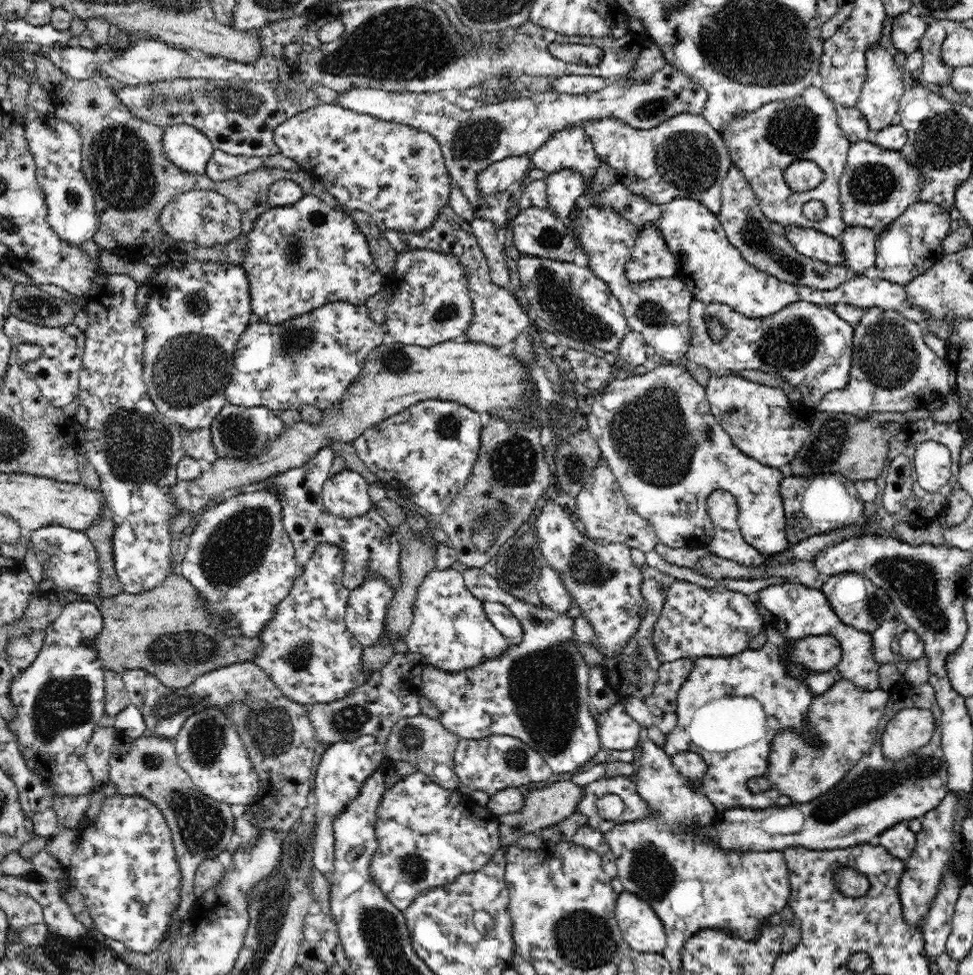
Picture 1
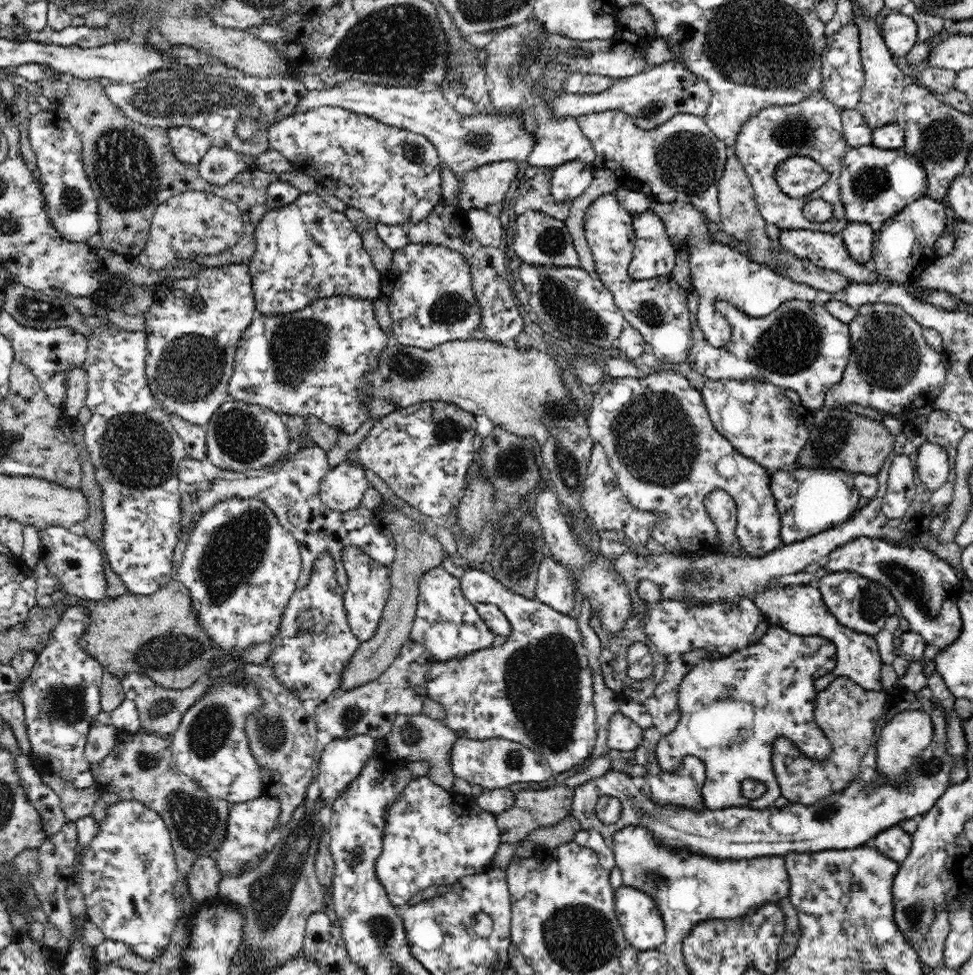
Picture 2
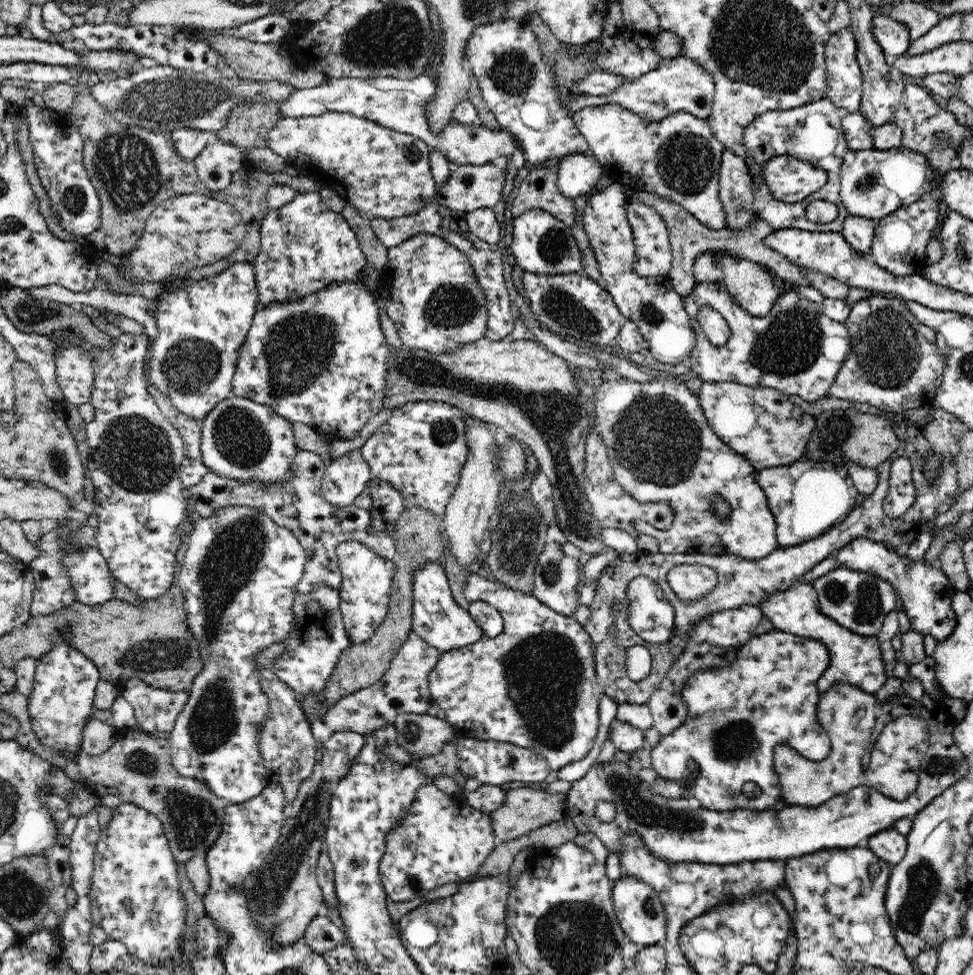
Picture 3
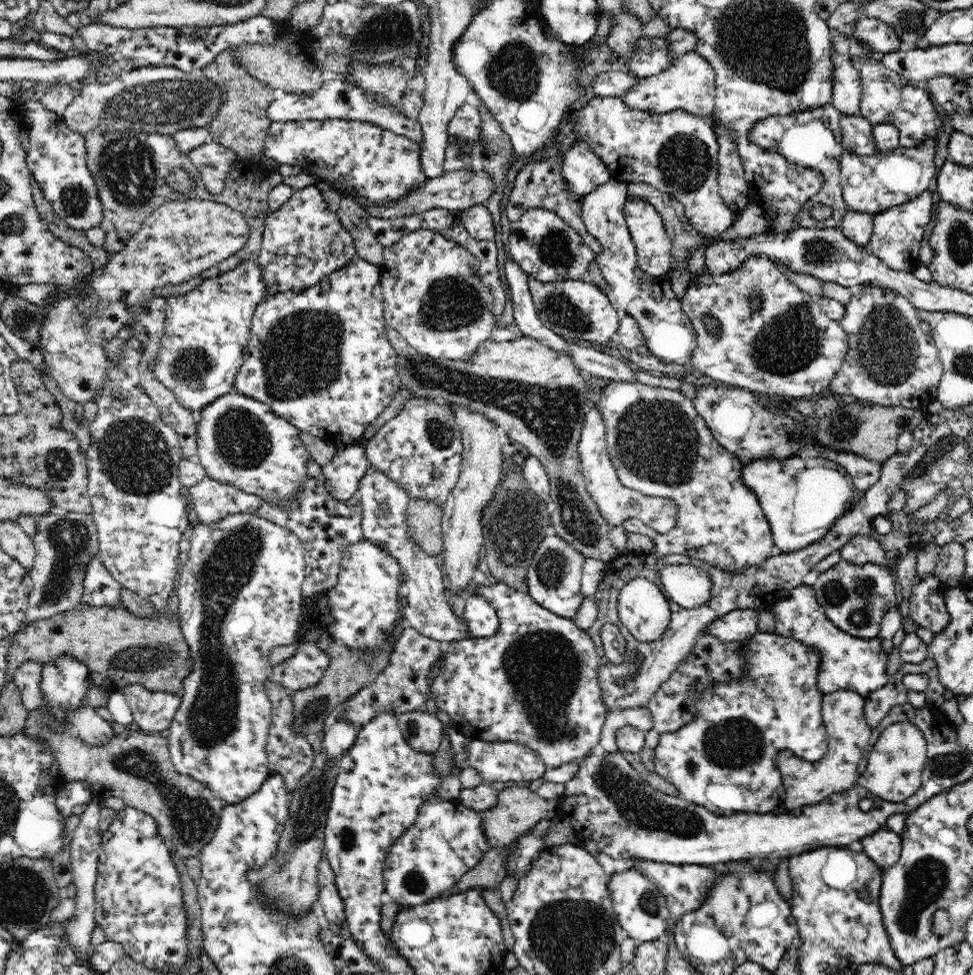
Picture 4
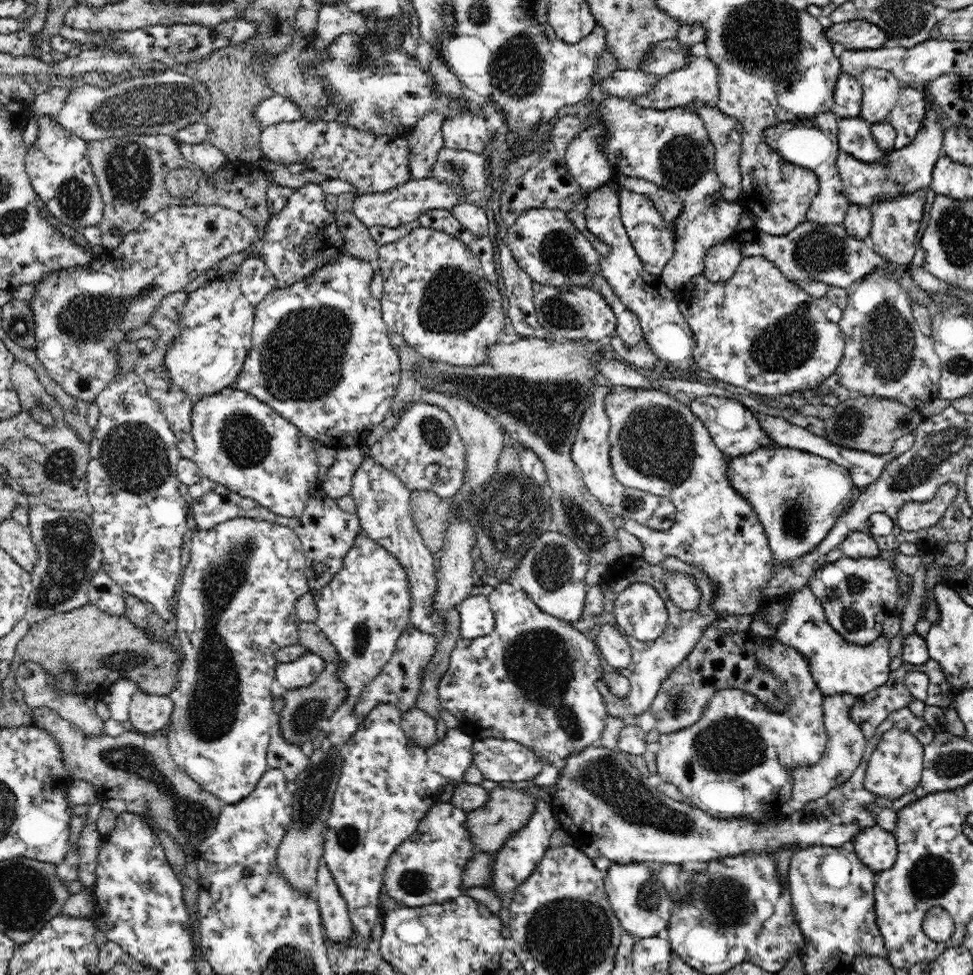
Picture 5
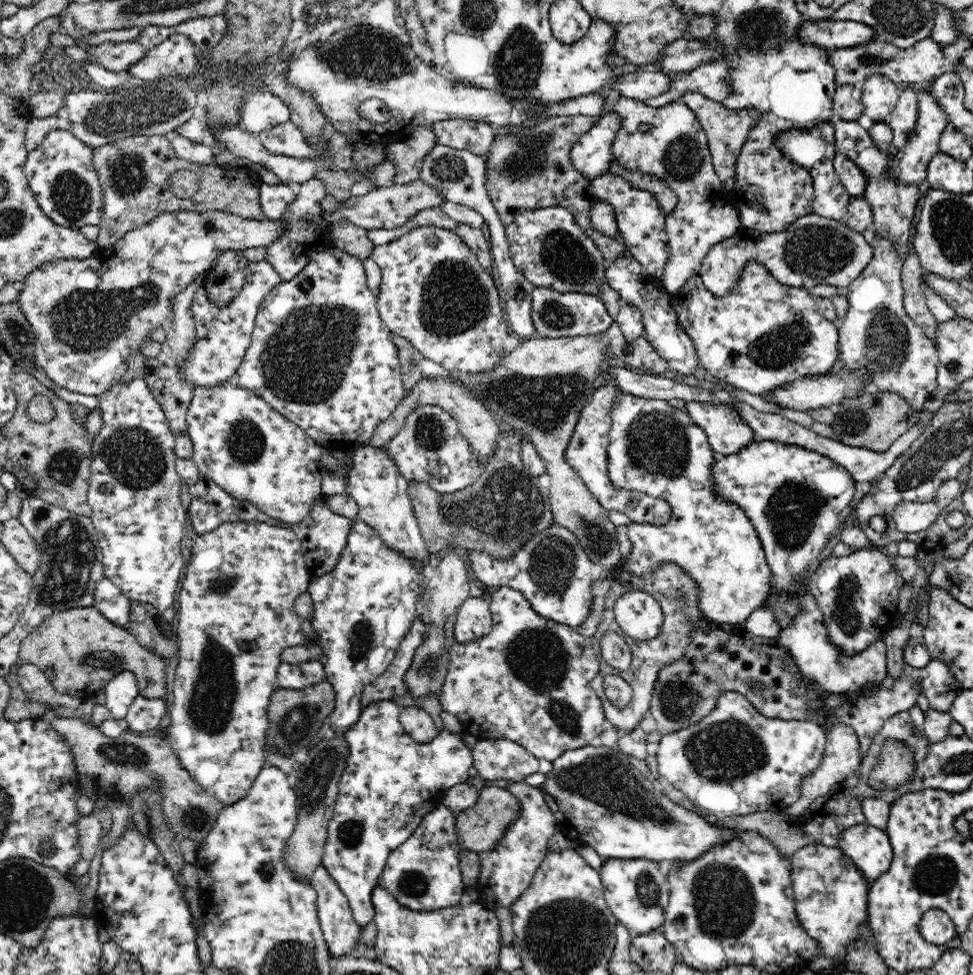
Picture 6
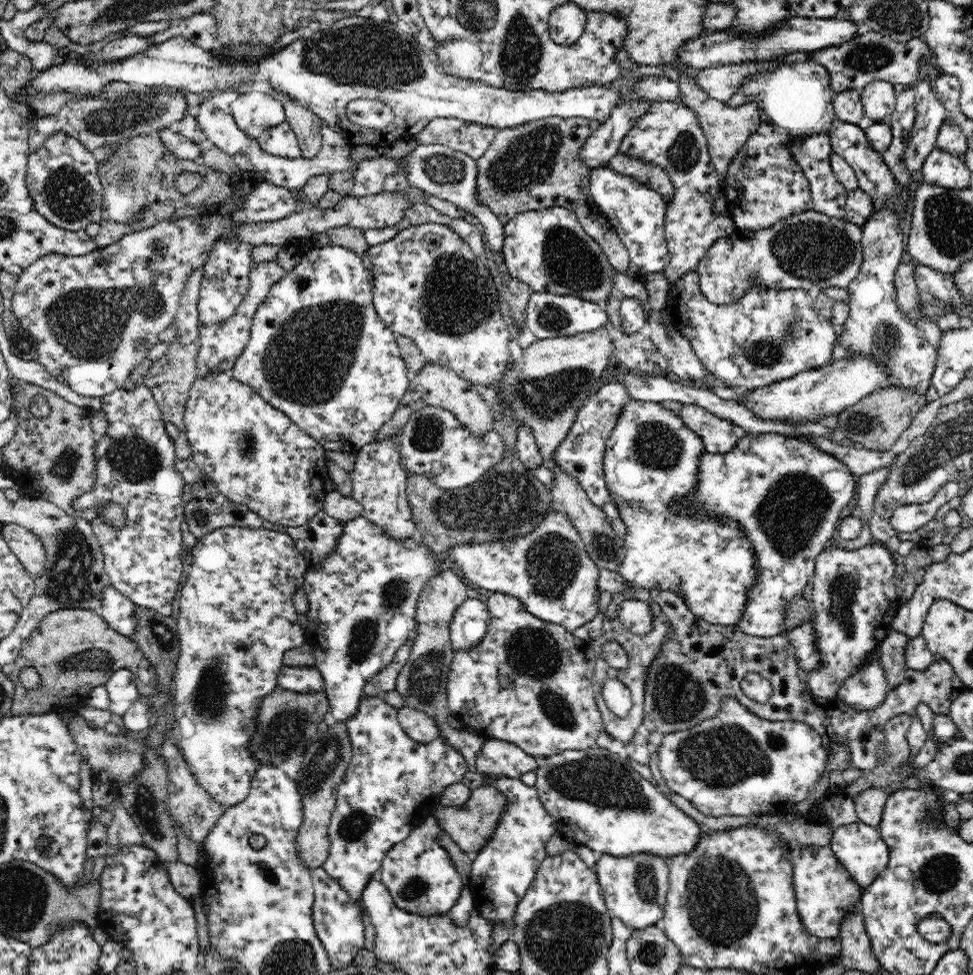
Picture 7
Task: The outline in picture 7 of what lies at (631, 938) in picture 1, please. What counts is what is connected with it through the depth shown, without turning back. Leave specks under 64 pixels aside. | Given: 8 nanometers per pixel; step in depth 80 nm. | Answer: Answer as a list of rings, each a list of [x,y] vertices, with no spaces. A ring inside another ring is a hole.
[[[650,853],[628,857],[604,854],[599,855],[598,859],[596,875],[611,916],[618,917],[633,929],[645,929],[661,924],[669,889],[669,867],[666,859]]]

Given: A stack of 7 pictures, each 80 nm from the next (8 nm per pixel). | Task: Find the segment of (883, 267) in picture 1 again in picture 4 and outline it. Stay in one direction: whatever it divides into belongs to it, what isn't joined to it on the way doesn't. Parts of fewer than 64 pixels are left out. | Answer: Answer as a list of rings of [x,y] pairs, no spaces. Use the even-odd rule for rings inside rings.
[[[930,191],[921,192],[914,200],[876,213],[873,216],[873,233],[868,250],[889,268],[913,273],[914,269],[922,266],[919,257],[920,242],[930,218],[932,218]]]

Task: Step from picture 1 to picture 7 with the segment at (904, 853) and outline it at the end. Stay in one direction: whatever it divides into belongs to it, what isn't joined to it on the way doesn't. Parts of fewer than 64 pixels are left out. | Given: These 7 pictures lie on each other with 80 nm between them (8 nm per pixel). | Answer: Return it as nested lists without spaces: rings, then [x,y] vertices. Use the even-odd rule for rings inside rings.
[[[859,820],[852,824],[842,825],[833,830],[829,847],[838,863],[844,866],[852,880],[862,887],[867,887],[886,870],[889,862],[889,850],[876,827],[864,824]]]

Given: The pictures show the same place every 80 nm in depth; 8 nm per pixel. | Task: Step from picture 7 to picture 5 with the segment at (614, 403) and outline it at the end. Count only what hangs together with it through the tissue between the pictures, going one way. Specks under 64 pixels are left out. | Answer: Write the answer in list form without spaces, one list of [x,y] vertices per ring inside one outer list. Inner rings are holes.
[[[600,386],[596,387],[595,390],[590,406],[584,411],[580,421],[571,450],[571,459],[581,470],[589,493],[593,494],[602,503],[611,518],[622,516],[622,518],[635,520],[641,525],[656,531],[670,530],[672,524],[674,524],[676,509],[669,498],[625,487],[616,480],[609,455],[611,445],[608,440],[610,419],[605,411],[605,398],[610,393],[610,388]]]

